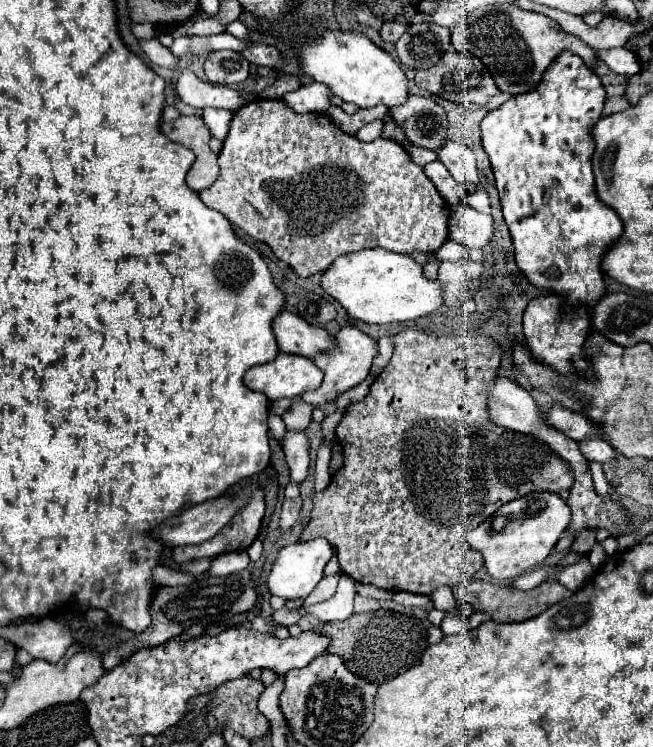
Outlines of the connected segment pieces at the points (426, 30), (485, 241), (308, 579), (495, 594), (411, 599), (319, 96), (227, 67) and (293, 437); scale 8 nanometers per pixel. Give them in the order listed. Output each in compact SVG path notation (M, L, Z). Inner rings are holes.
M413 24L395 44L403 66L411 70L431 68L449 50L449 28L437 24Z
M467 204L451 206L449 236L467 248L483 250L493 240L493 218L473 210Z
M315 538L311 542L297 542L293 546L283 548L273 564L269 578L267 578L271 594L283 596L287 600L307 598L313 592L313 588L319 584L319 580L323 578L325 564L331 560L331 556L333 556L333 548L325 538Z
M483 580L461 584L459 588L455 588L455 592L457 592L457 598L461 602L471 604L475 608L475 612L489 612L495 622L523 622L523 620L529 620L533 616L539 616L541 612L545 612L549 606L557 604L559 600L569 598L573 594L571 590L561 586L559 582L543 582L529 592L521 592L521 590L513 590L509 586L495 586L495 584L483 582Z
M395 592L395 594L393 594L393 600L395 600L397 604L403 604L403 606L421 606L421 608L425 608L425 606L431 602L429 596L413 594L413 592Z
M311 82L307 86L301 86L299 90L285 92L281 100L287 106L291 106L291 110L305 114L305 112L325 112L331 106L331 102L329 102L331 96L333 94L329 92L329 88L325 84Z
M215 50L205 58L205 74L213 84L241 84L249 76L249 62L233 50Z
M287 430L281 446L285 452L287 464L291 468L291 482L303 482L309 474L309 464L311 464L307 434L303 430L301 432Z

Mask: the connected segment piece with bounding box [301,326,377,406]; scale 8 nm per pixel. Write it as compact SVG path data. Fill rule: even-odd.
M345 326L341 328L337 334L335 334L335 342L339 342L339 346L333 350L333 352L327 352L327 354L319 354L319 358L313 358L313 362L325 372L325 378L321 382L319 388L303 394L301 398L313 406L321 406L329 400L335 400L341 392L357 386L359 382L363 382L369 374L369 368L371 368L371 362L377 354L377 342L373 338L369 338L367 334L363 334L359 328L355 326Z

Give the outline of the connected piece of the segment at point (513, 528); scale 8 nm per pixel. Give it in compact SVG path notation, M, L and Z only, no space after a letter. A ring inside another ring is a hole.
M533 492L501 506L491 518L467 532L467 544L483 554L487 572L497 580L517 578L525 570L539 566L553 550L571 520L571 510L565 500L553 492Z

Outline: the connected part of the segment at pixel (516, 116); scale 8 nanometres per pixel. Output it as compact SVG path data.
M561 52L559 56L555 56L555 60L551 62L551 66L545 70L539 86L527 94L517 94L511 96L505 104L501 104L499 108L493 108L487 112L487 116L481 120L481 144L489 156L493 174L495 174L495 182L497 182L497 190L501 196L501 206L503 206L503 216L505 222L511 230L511 238L515 244L515 260L517 266L521 268L521 272L525 272L525 276L529 278L529 282L537 288L549 290L553 294L559 294L567 300L565 306L569 308L577 308L583 306L585 300L585 308L593 308L599 298L605 294L605 284L603 284L603 272L601 272L601 258L607 252L607 246L611 246L623 232L623 224L619 220L619 216L615 214L615 210L611 210L607 204L603 204L597 194L595 194L595 178L593 178L593 170L591 170L591 156L593 156L593 138L591 138L591 126L593 122L597 122L597 118L601 118L603 112L603 104L605 104L605 88L601 84L601 78L597 76L597 72L593 72L577 54L573 52Z

